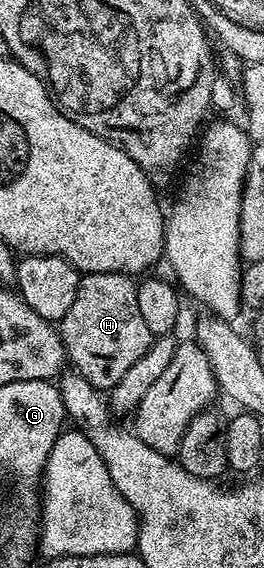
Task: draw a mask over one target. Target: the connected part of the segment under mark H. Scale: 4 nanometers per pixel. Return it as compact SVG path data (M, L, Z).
M82 274L76 300L72 300L72 308L62 317L60 333L67 359L80 377L97 390L109 391L148 352L152 335L136 304L137 291L138 282L128 274Z

